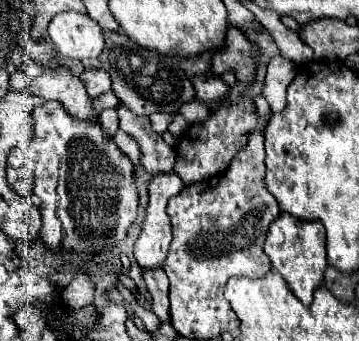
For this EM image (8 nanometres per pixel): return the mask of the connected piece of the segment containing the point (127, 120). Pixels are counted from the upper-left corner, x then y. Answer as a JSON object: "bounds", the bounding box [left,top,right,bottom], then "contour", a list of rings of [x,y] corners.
{"bounds":[119,105,177,175],"contour":[[[119,105],[119,127],[137,139],[137,143],[143,151],[141,163],[149,173],[153,173],[153,175],[161,173],[163,175],[163,173],[175,171],[177,155],[175,155],[173,147],[169,147],[161,139],[161,135],[157,135],[151,129],[149,119],[141,119],[141,117],[133,115],[127,107]]]}

